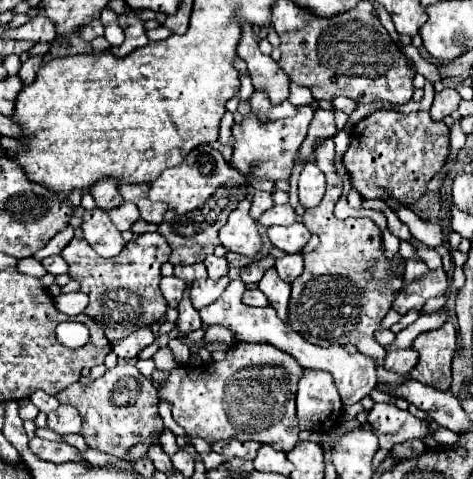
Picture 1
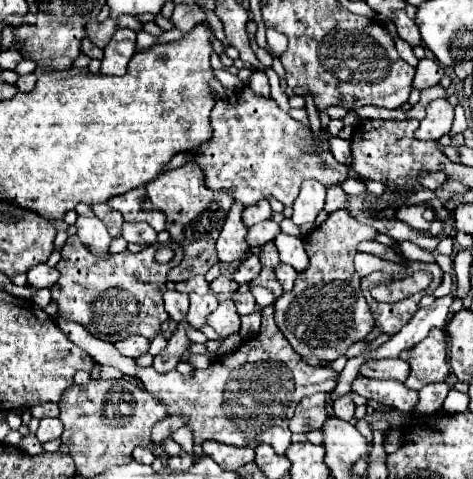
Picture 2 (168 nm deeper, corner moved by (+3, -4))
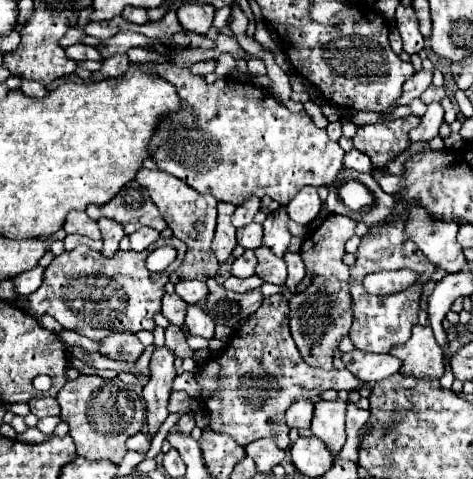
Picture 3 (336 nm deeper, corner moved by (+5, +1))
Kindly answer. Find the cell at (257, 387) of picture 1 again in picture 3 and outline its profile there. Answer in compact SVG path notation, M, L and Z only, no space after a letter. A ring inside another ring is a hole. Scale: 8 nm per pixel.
M282 294L264 298L262 306L234 334L234 342L214 356L208 366L198 368L194 380L202 388L198 398L208 414L210 430L224 432L244 446L258 438L272 438L278 448L286 450L290 446L290 428L284 424L284 412L296 400L318 396L330 388L352 392L364 386L346 368L324 370L306 364L290 336L286 316L288 300Z

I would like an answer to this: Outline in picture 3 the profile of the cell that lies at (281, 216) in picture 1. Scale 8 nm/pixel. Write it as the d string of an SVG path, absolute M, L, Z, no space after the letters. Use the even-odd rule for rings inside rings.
M248 224L248 226L242 226L238 228L238 244L244 246L246 250L256 250L260 246L260 240L262 240L262 224Z

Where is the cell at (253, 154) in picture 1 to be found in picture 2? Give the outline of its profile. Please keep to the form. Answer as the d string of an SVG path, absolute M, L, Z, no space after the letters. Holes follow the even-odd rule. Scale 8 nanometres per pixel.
M250 87L236 93L236 105L232 105L228 99L216 97L210 119L212 119L212 131L214 131L212 139L190 151L194 155L192 163L200 165L204 173L204 183L208 185L208 189L228 191L234 201L240 201L246 207L254 205L260 199L268 199L268 197L276 197L288 207L298 197L300 183L306 179L320 181L325 187L342 185L342 181L346 179L342 173L329 169L320 159L320 155L316 153L314 133L310 131L310 127L302 125L300 121L294 121L286 111L278 107L274 99L260 97L252 93Z

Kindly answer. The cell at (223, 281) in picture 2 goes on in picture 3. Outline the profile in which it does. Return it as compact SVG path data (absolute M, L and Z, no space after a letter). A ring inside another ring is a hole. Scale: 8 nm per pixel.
M230 276L226 282L224 282L224 288L226 290L234 290L234 292L248 292L248 290L254 290L262 284L262 280L258 276L250 276L250 278L236 278L236 276Z

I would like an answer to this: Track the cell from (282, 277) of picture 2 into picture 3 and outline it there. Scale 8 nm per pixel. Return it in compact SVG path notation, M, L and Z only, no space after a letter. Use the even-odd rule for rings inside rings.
M264 246L256 250L256 258L258 258L256 276L260 276L264 282L270 282L270 284L278 284L278 286L286 284L286 264L282 258L274 256Z

